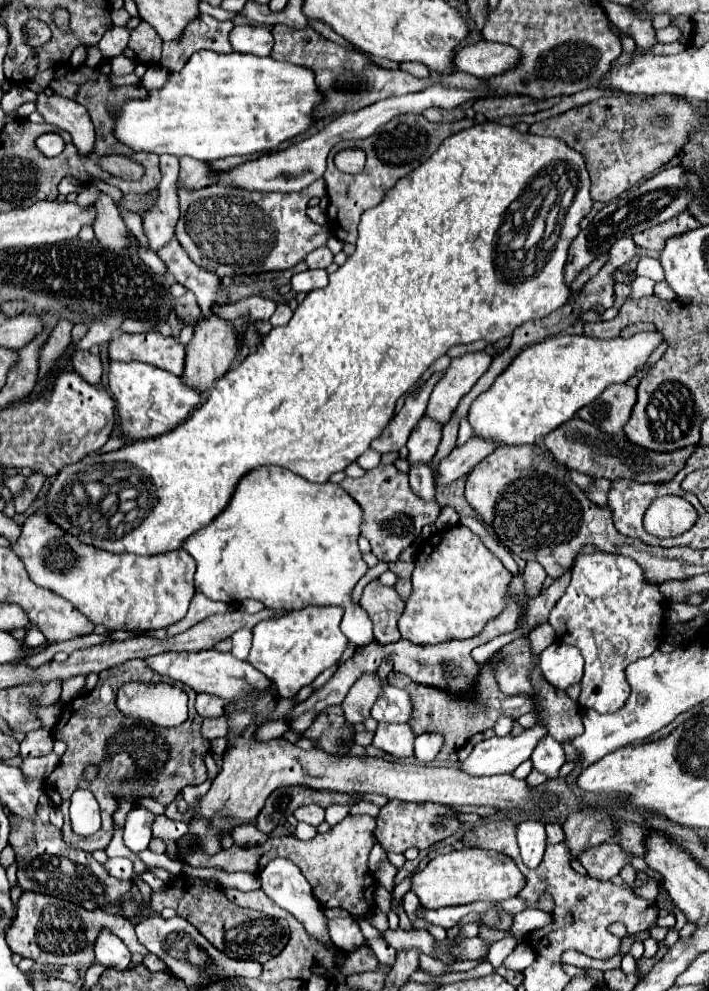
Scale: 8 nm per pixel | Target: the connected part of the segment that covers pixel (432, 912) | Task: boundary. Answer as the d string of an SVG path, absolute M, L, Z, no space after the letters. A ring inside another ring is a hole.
M477 901L477 903L469 903L469 905L457 905L457 907L441 907L441 909L421 907L421 919L425 923L439 925L443 929L451 929L451 927L459 925L459 919L463 919L465 915L481 913L481 911L487 911L489 907L493 907L493 905L485 903L485 901Z

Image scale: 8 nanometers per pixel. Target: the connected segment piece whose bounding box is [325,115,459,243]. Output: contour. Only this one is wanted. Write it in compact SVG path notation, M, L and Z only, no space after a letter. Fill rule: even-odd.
M397 115L397 119L391 119L385 123L385 127L379 127L379 133L373 133L369 139L363 139L361 143L355 143L355 149L363 149L367 155L365 169L357 175L347 175L339 171L333 163L333 157L339 153L339 145L333 147L327 159L327 171L325 171L325 183L327 183L327 195L329 195L329 207L327 207L327 219L329 227L333 229L333 235L339 241L355 243L357 241L357 225L359 217L365 209L375 207L387 189L391 189L401 177L405 177L409 171L419 167L419 163L427 161L439 147L439 143L449 137L449 133L459 131L459 125L453 123L431 123L423 115Z

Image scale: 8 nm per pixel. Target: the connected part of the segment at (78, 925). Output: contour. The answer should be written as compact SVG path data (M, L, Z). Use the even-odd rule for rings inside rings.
M23 891L23 895L17 901L17 917L7 931L7 945L13 953L19 953L21 957L29 957L41 965L73 965L73 967L89 967L95 963L93 953L93 941L97 937L97 931L101 927L109 927L115 935L119 935L131 953L139 953L143 957L149 955L141 943L137 943L133 923L123 919L121 915L105 913L103 909L87 911L87 909L69 909L65 901L35 893L35 891Z

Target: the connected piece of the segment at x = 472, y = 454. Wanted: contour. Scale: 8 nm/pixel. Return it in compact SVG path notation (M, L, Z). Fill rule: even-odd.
M473 435L463 447L455 447L447 459L439 465L439 479L437 485L447 485L459 479L461 475L467 475L485 455L489 455L497 447L497 441L483 439Z

